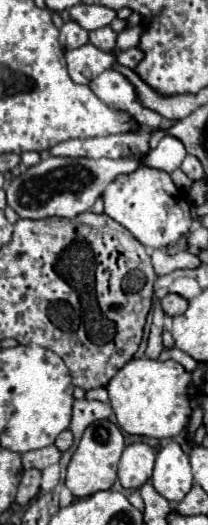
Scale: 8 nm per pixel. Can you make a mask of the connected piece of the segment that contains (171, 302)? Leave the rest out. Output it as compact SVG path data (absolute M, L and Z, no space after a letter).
M166 294L160 302L162 302L162 310L168 316L178 316L178 314L182 314L188 308L188 300L178 296L178 294Z

